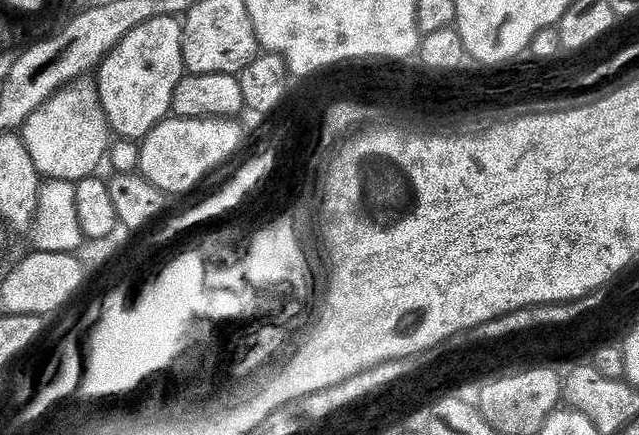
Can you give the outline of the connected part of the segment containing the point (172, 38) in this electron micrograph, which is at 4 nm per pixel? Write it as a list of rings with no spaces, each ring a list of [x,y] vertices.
[[[174,16],[149,20],[127,33],[100,63],[95,76],[101,90],[104,118],[112,130],[114,127],[118,131],[121,139],[144,139],[172,112],[175,89],[187,74],[181,44],[182,30],[182,20]]]

